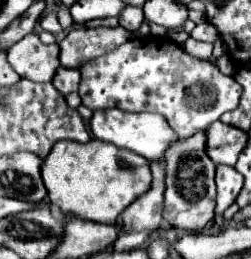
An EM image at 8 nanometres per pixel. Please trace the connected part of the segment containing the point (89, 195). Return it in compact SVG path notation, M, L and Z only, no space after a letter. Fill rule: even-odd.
M92 139L88 143L58 141L52 147L52 153L44 157L42 179L50 203L62 213L74 213L78 219L114 225L126 205L150 187L152 175L148 159L112 143Z

